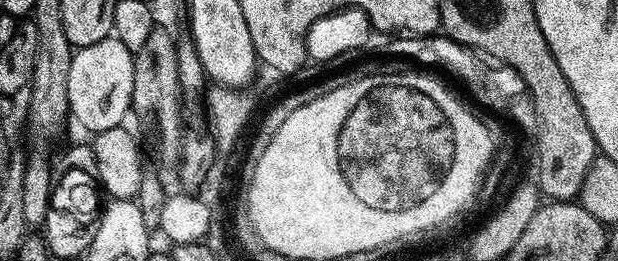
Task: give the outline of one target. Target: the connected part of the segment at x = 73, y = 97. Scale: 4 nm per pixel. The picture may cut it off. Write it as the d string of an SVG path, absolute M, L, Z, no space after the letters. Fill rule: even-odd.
M109 36L92 46L77 49L72 55L68 77L67 100L71 117L90 134L119 127L132 106L134 80L134 55L117 37Z

